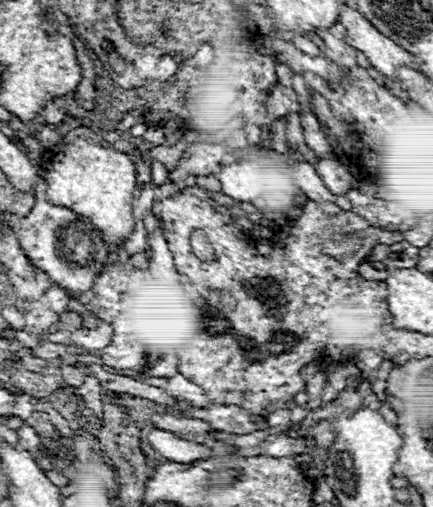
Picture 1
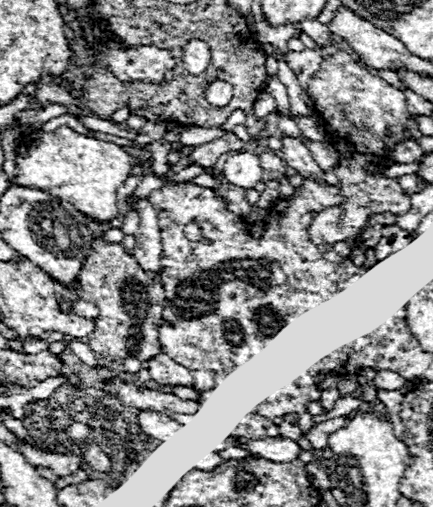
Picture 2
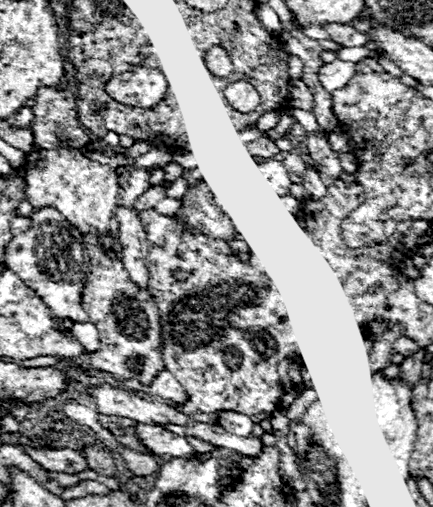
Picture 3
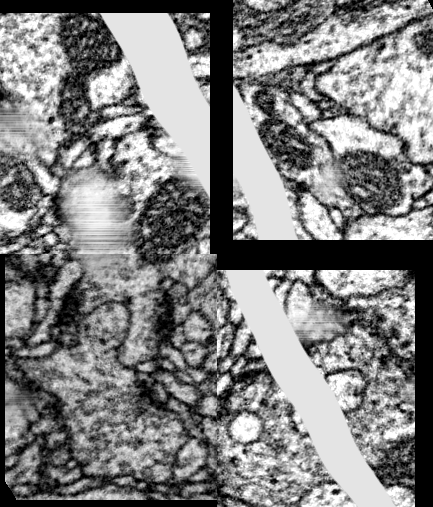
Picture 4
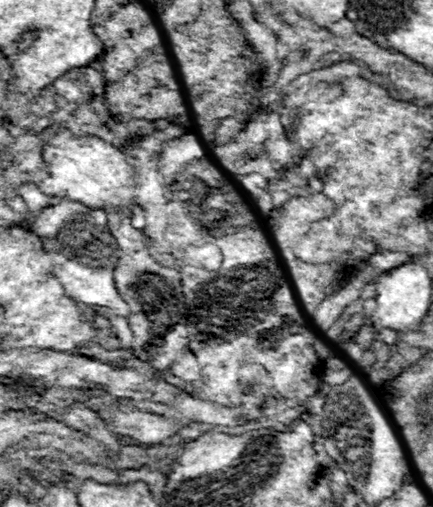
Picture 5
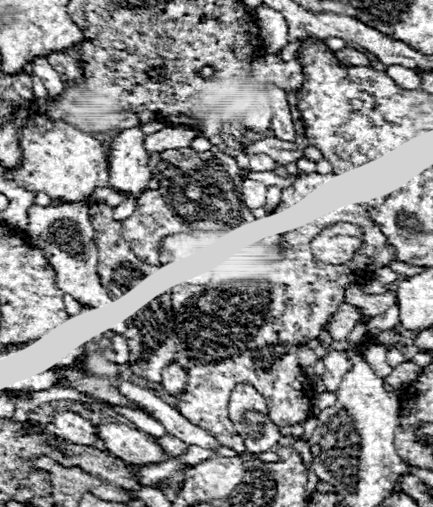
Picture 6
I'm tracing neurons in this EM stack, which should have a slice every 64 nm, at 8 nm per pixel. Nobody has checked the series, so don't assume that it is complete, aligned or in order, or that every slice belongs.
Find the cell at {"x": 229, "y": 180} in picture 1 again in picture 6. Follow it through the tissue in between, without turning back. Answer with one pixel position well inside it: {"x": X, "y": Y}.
{"x": 255, "y": 193}

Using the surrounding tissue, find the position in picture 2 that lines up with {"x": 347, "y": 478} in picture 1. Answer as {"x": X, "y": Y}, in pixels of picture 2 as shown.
{"x": 354, "y": 493}

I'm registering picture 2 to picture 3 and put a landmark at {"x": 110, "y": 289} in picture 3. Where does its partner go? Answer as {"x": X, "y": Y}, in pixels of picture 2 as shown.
{"x": 115, "y": 265}

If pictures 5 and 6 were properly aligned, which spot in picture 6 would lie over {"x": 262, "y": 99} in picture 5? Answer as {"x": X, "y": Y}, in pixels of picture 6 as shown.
{"x": 268, "y": 76}

